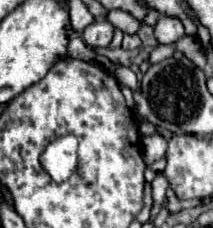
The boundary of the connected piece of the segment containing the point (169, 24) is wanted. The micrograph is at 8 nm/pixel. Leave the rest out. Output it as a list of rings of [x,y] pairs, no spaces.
[[[162,16],[158,24],[154,26],[154,36],[160,44],[170,44],[176,42],[178,38],[184,36],[184,24],[176,16]]]

